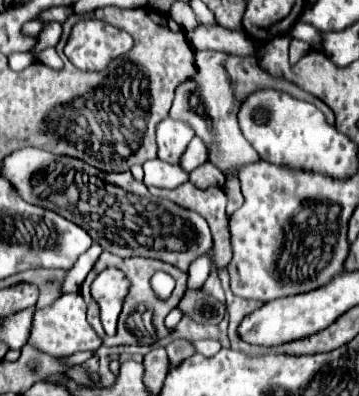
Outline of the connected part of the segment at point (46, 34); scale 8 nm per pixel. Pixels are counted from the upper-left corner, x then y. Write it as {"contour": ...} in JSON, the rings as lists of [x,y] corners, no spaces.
{"contour":[[[47,22],[47,24],[43,26],[43,30],[39,32],[39,36],[37,36],[37,44],[31,48],[33,58],[39,60],[41,50],[45,50],[45,48],[49,48],[49,46],[55,46],[57,40],[59,40],[59,36],[61,36],[61,24],[59,24],[59,22]]]}

